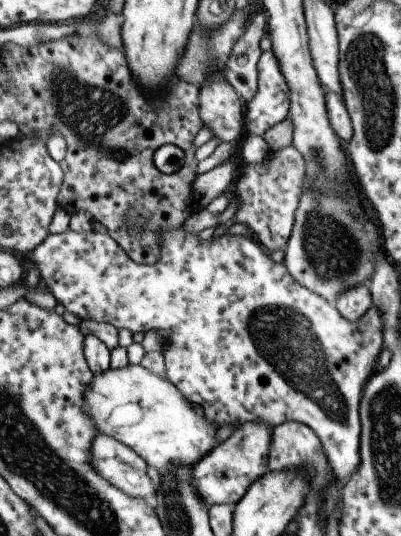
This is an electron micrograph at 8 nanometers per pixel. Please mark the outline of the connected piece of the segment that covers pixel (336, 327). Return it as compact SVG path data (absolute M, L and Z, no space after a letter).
M172 229L168 233L162 233L164 236L164 241L161 245L161 256L159 262L154 265L144 265L138 262L135 262L128 254L127 251L115 240L109 232L106 234L101 234L96 231L85 231L85 232L77 232L74 230L69 230L66 233L51 233L37 248L34 248L32 251L27 253L20 254L21 258L23 258L23 266L25 266L25 270L28 270L30 266L34 266L40 272L40 277L47 286L47 291L50 292L57 304L62 304L65 310L69 311L71 314L78 316L83 321L86 320L94 320L100 323L111 323L114 324L118 329L120 328L127 328L131 332L149 332L150 330L166 330L170 332L171 337L171 344L170 349L167 352L164 352L165 360L166 360L166 367L167 367L167 376L172 383L175 383L175 386L179 387L179 390L182 391L184 395L186 395L187 400L192 403L193 405L197 404L201 406L204 410L204 414L208 417L208 420L211 423L214 423L216 427L220 426L232 426L234 427L234 431L237 428L241 428L241 426L246 425L250 422L261 421L267 423L270 427L276 427L282 425L284 422L287 421L299 421L303 424L307 424L310 426L318 435L319 438L322 439L322 445L324 451L327 453L329 466L334 470L338 480L340 483L344 483L351 478L351 475L359 468L359 465L362 464L362 454L359 454L359 448L362 448L362 434L361 434L361 413L360 413L360 405L361 405L361 396L363 396L363 386L367 384L367 376L369 376L369 372L371 372L371 368L373 368L373 362L375 362L375 358L377 358L377 354L379 354L379 350L381 350L381 330L384 330L383 326L383 318L378 311L376 306L371 305L367 312L358 320L358 322L351 322L348 321L338 309L336 303L329 302L326 298L320 297L317 293L311 292L307 287L301 286L299 282L297 282L293 275L289 272L289 269L286 267L286 264L275 262L265 248L263 248L255 239L250 239L249 237L233 235L233 236L221 236L221 238L217 239L215 242L211 240L208 241L201 241L199 242L199 238L197 235L194 236L187 236L183 229Z

